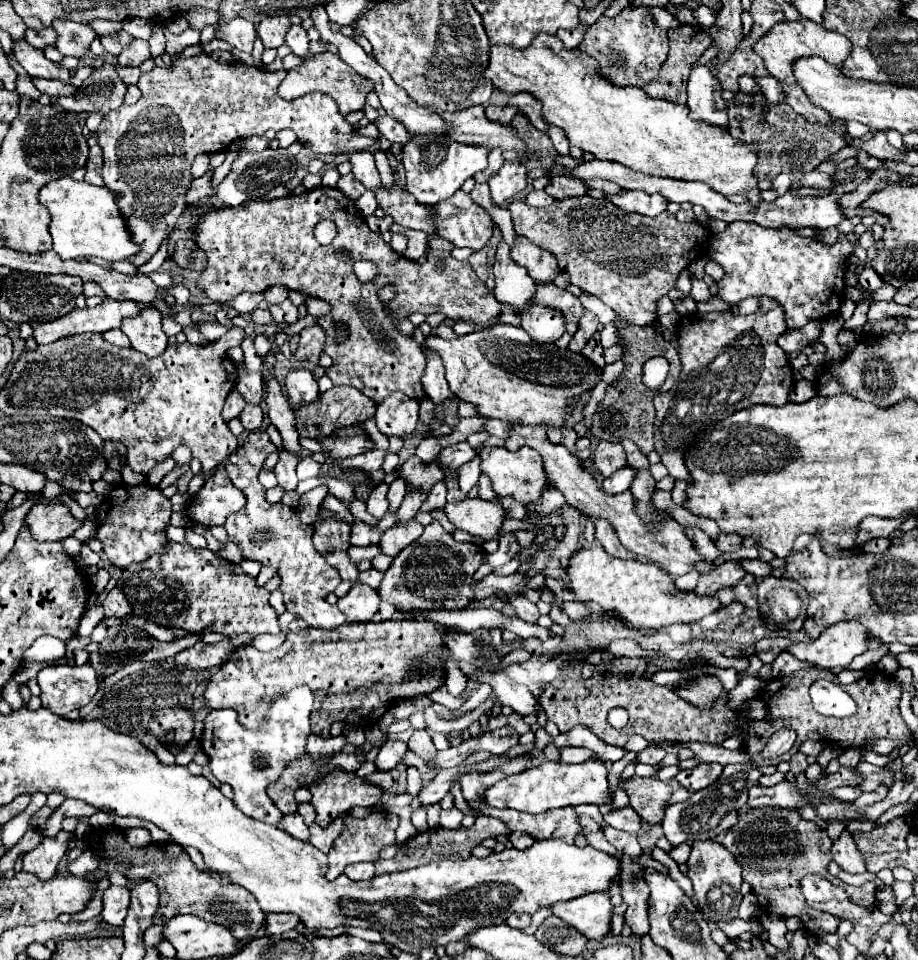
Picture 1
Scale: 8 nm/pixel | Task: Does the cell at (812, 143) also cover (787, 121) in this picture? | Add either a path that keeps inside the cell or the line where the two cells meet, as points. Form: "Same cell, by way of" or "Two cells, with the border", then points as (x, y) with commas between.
Same cell, by way of (798, 135)

